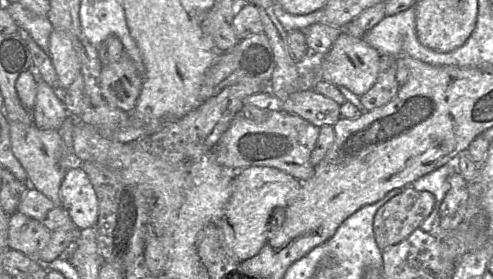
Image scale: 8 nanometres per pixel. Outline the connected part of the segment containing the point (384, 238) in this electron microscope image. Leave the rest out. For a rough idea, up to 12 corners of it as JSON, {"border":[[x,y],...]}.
{"border":[[411,186],[380,207],[373,232],[381,250],[407,238],[435,198]]}

